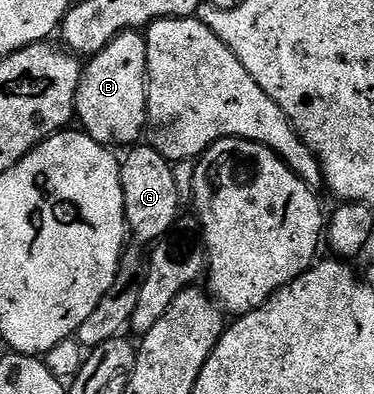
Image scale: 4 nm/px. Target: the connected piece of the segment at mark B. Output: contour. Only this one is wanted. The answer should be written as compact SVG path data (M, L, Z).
M142 31L122 32L105 50L90 57L82 69L75 114L82 131L99 144L131 146L144 135L147 126L147 38Z

